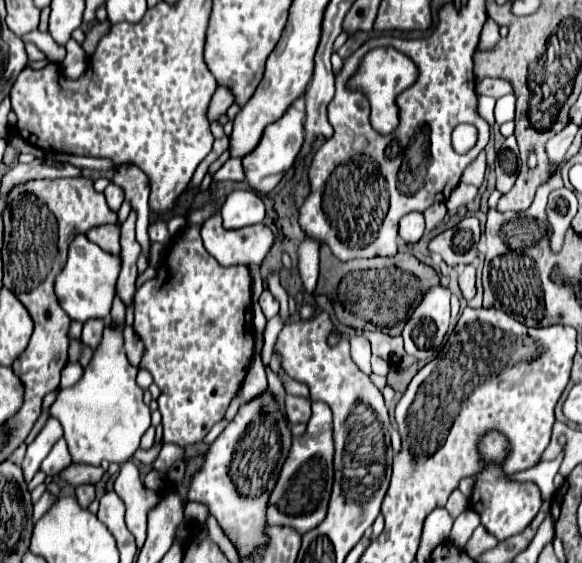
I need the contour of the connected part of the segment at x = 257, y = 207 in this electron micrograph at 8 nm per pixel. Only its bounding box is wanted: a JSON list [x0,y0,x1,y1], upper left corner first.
[221,190,265,230]

